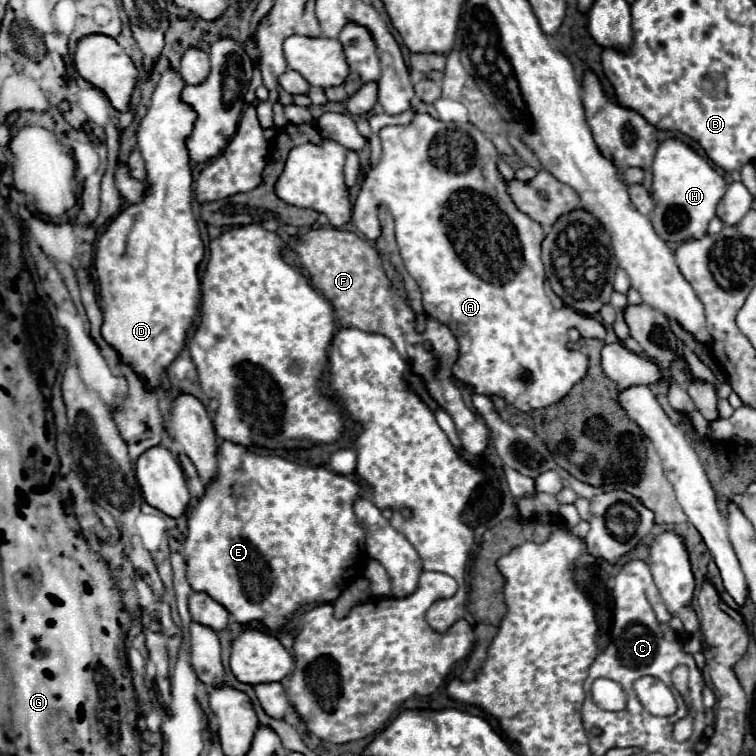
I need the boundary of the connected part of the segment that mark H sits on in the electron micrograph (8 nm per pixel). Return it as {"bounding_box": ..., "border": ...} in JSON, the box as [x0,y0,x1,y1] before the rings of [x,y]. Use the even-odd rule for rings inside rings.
{"bounding_box":[651,137,725,243],"border":[[[669,137],[659,143],[653,159],[653,199],[655,209],[651,211],[651,223],[655,233],[663,241],[681,243],[689,237],[703,237],[709,221],[715,217],[715,207],[725,195],[725,179],[685,141]]]}

